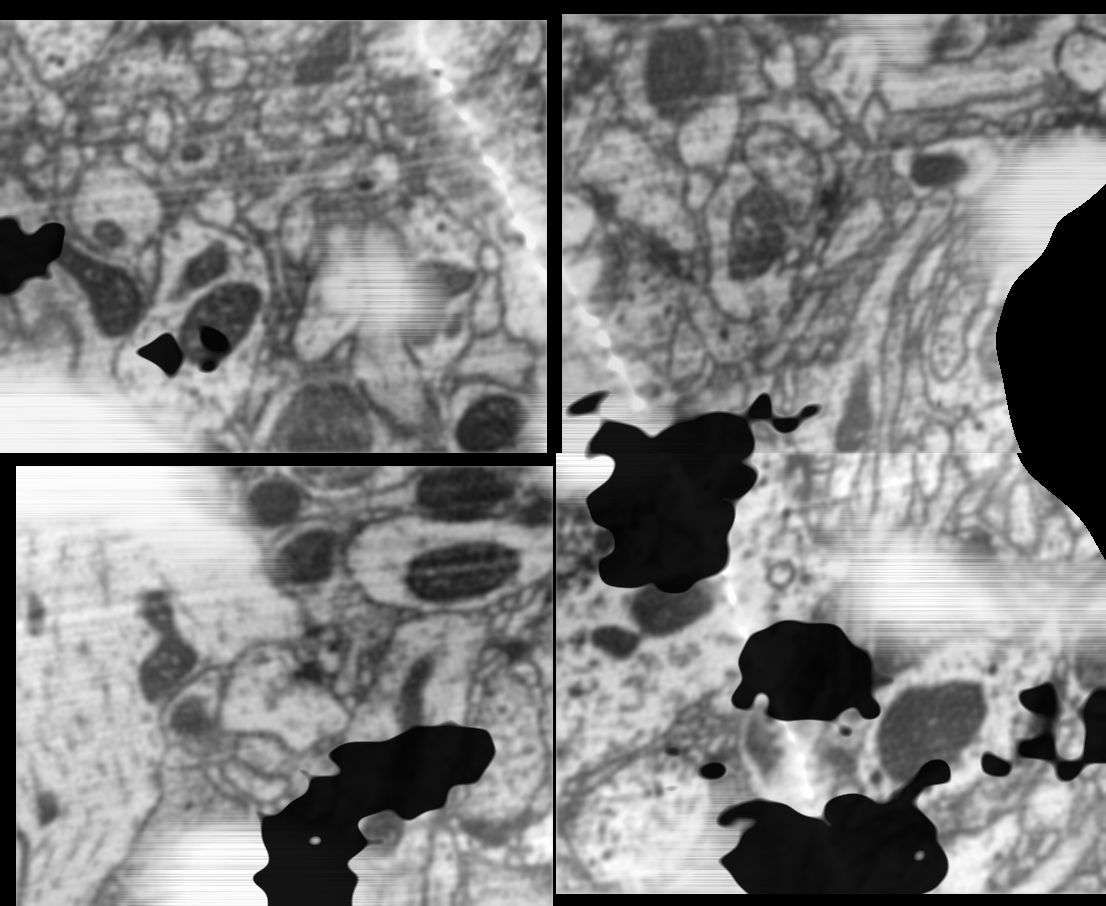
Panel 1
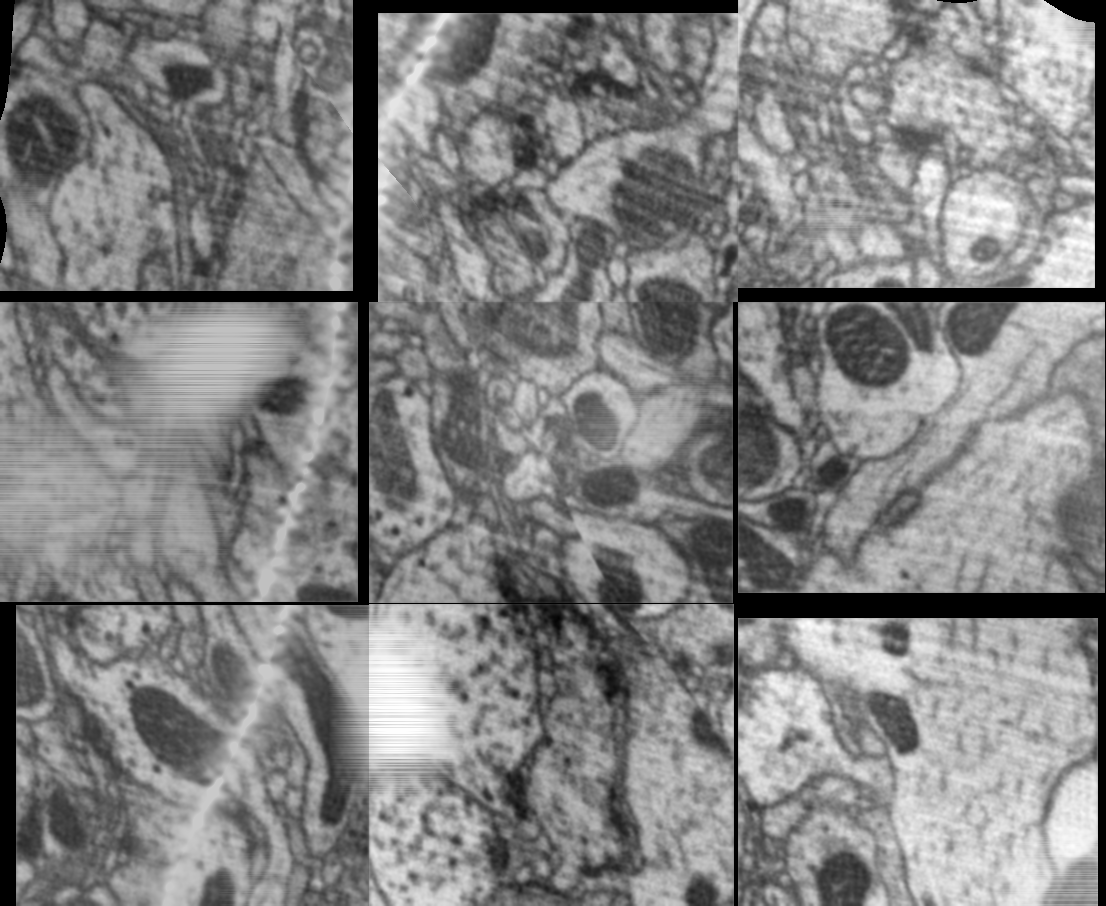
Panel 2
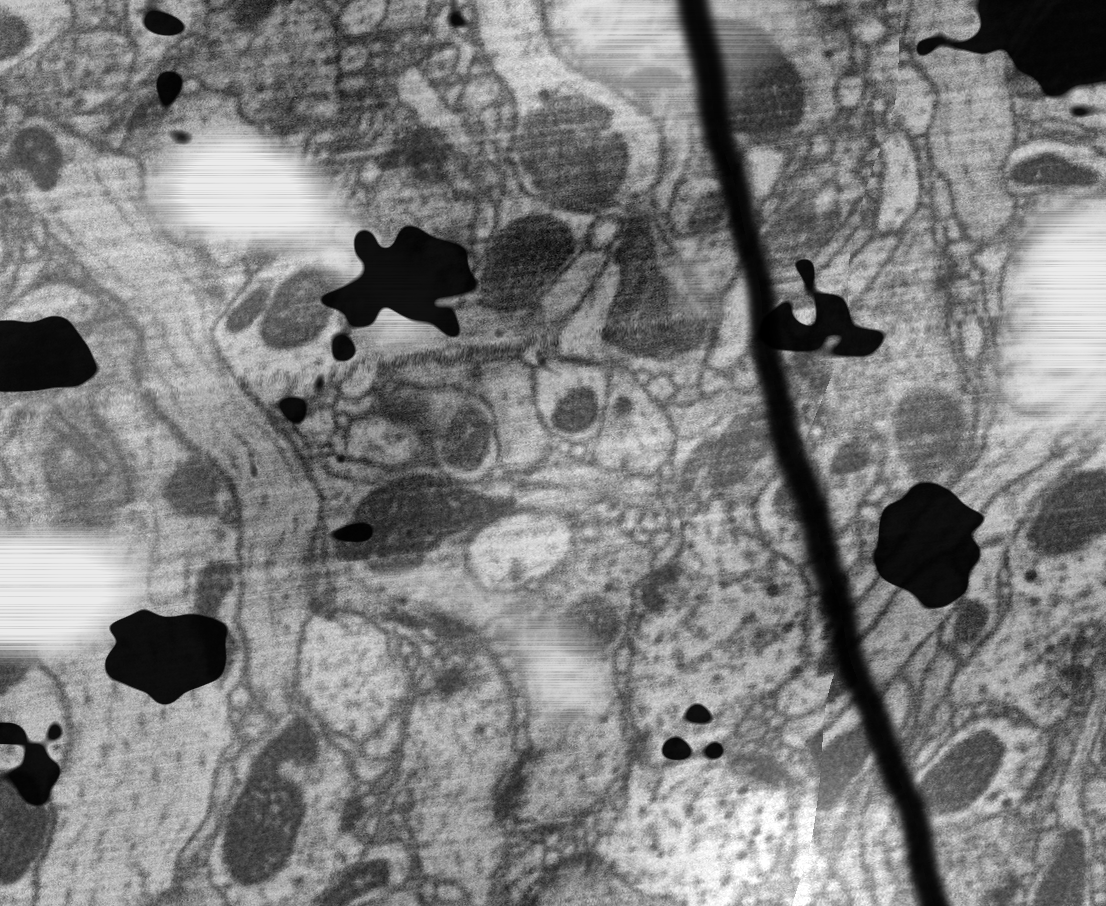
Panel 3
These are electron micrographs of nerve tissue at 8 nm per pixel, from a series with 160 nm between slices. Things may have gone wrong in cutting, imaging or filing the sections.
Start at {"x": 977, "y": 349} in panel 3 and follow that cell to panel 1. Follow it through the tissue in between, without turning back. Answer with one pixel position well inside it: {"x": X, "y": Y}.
{"x": 922, "y": 278}

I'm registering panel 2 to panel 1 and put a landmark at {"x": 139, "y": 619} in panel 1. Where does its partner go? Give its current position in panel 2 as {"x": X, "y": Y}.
{"x": 907, "y": 656}

